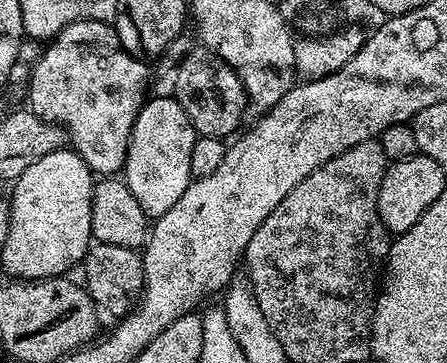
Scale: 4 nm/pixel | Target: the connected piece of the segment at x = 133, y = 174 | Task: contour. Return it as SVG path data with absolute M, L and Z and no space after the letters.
M173 95L152 96L143 103L132 126L124 179L136 202L140 202L140 210L144 210L148 218L157 218L168 214L168 210L180 202L184 190L188 190L192 179L192 146L196 133L188 114L184 114L184 106L180 106Z

